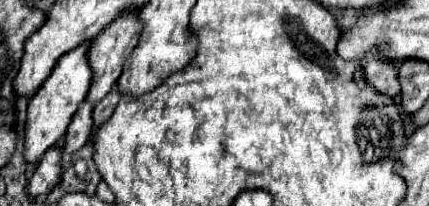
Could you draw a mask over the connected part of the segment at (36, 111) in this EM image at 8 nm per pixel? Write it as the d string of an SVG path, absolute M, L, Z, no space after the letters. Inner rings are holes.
M86 41L84 45L78 45L76 49L66 53L54 67L52 75L42 83L42 87L30 99L24 151L26 151L26 161L32 165L40 161L40 157L44 155L46 149L50 149L56 141L60 141L64 137L76 109L86 99L86 93L90 91L92 69L90 69L90 61L88 61L88 47L90 47L90 41Z

